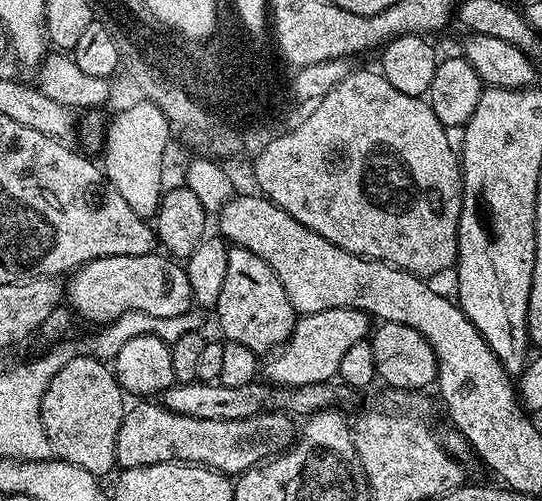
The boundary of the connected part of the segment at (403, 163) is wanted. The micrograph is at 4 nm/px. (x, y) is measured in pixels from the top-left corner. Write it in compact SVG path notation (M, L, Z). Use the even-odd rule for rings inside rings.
M366 69L360 70L359 73L358 70L350 72L343 81L336 83L336 87L332 87L332 91L328 91L328 95L324 95L324 98L326 98L326 104L318 109L318 113L315 113L314 117L306 113L301 118L302 129L299 129L293 136L285 137L280 141L267 140L267 145L259 151L258 158L254 161L254 181L262 188L259 189L261 196L267 197L274 205L288 211L288 215L292 215L292 219L304 223L304 227L324 235L324 239L336 243L336 247L340 247L344 251L355 253L357 257L368 257L372 261L385 261L395 269L406 269L409 273L417 273L423 279L434 279L437 273L444 272L449 265L451 268L458 260L458 220L462 214L462 167L455 142L454 145L450 142L450 137L446 134L449 133L447 126L442 125L440 119L436 119L436 111L432 111L429 100L404 95L404 91L396 91L396 87L392 87L392 83L388 83L388 79L384 79L381 72L369 73ZM342 147L346 149L344 151L346 161L360 163L358 169L350 167L348 173L346 173L346 165L344 165L344 183L346 183L344 187L340 187L340 173L336 173L336 153L338 153L338 163L340 163ZM368 163L372 163L372 199L374 199L372 205L366 203L364 193L362 193L364 189L360 187L362 175L366 173Z

